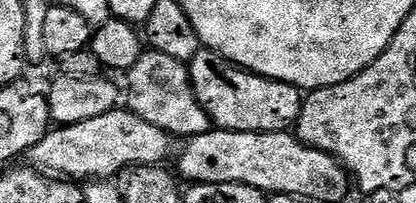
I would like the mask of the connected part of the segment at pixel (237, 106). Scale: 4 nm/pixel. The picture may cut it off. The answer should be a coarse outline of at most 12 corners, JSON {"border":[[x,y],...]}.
{"border":[[208,49],[187,66],[220,130],[284,131],[300,87]]}

